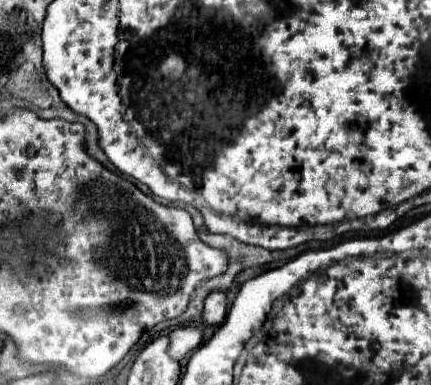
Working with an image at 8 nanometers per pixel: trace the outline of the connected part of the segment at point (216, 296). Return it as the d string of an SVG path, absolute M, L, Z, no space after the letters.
M214 290L206 296L204 302L204 320L208 324L222 324L222 320L226 318L226 294L220 290Z

